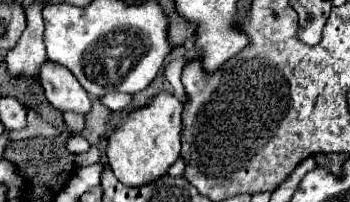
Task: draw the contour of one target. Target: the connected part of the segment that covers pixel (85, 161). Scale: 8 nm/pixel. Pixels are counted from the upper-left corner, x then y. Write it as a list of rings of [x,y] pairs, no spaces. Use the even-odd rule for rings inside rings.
[[[92,145],[88,151],[77,154],[75,156],[75,164],[77,167],[92,165],[98,163],[100,157],[100,150],[94,145]]]

